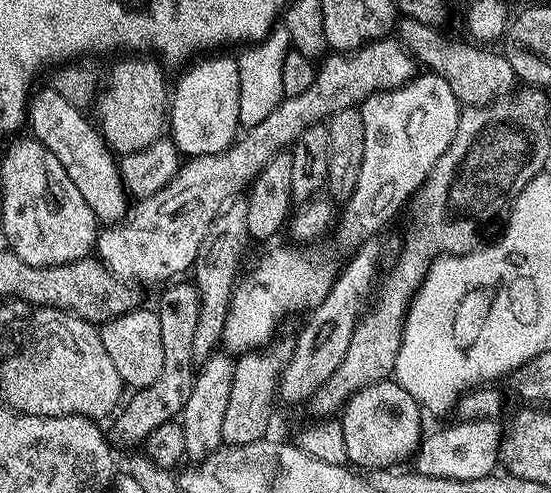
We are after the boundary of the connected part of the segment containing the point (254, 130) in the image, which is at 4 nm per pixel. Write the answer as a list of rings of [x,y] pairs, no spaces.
[[[392,36],[380,38],[376,42],[367,42],[365,46],[359,46],[357,50],[329,53],[319,63],[314,84],[310,84],[306,92],[293,98],[285,97],[261,123],[247,127],[242,137],[222,152],[188,158],[161,190],[151,194],[149,198],[139,199],[125,217],[105,225],[99,231],[94,243],[95,253],[116,277],[131,280],[136,284],[141,284],[140,282],[164,284],[183,275],[180,274],[183,270],[191,271],[196,265],[196,253],[202,244],[202,236],[206,236],[206,228],[210,228],[214,216],[219,214],[233,198],[247,191],[252,181],[258,176],[258,172],[266,168],[266,164],[275,154],[291,147],[307,126],[324,122],[342,108],[359,107],[369,96],[379,94],[381,90],[393,90],[403,86],[405,82],[411,82],[417,73],[416,59],[405,50],[399,40]]]

